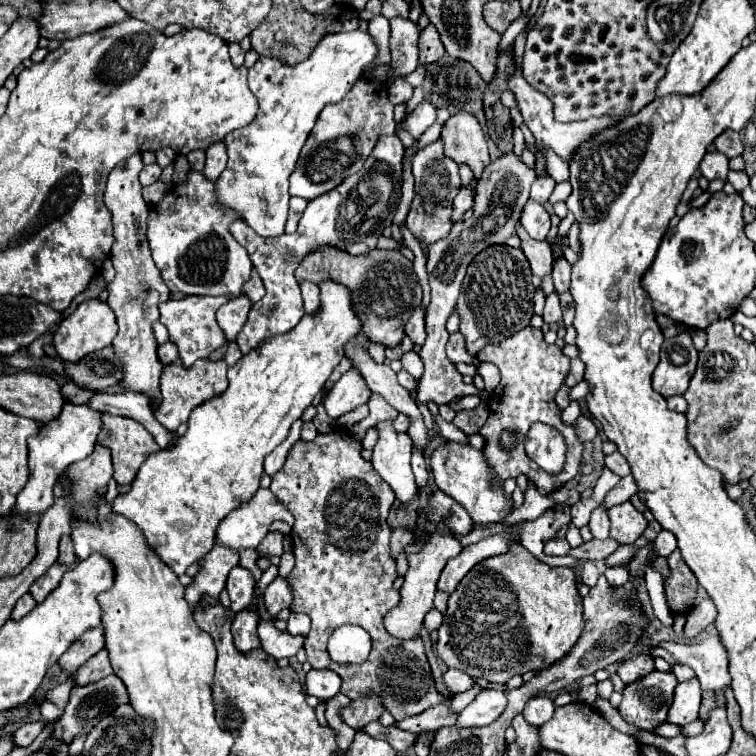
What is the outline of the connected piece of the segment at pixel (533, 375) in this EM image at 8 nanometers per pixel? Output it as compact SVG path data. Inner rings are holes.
M528 325L528 327L520 329L516 335L508 337L506 341L484 347L476 357L480 363L494 363L500 369L500 377L502 377L500 385L492 391L492 399L488 401L490 417L484 423L484 427L480 429L480 435L486 437L484 453L488 455L488 461L492 463L498 479L506 481L508 477L518 477L520 473L524 473L528 479L532 479L536 483L536 487L542 495L548 495L558 485L564 485L566 481L576 477L576 473L582 467L584 443L578 439L576 427L562 421L562 409L554 401L556 391L564 385L568 371L570 371L570 359L562 353L562 349L558 345L548 345L544 341L544 333L540 329L534 329ZM536 421L548 423L548 425L556 427L558 431L562 431L562 435L568 443L564 471L560 475L556 475L556 479L552 479L552 475L546 475L544 471L540 471L540 467L536 467L536 463L526 455L526 449L524 449L526 433L530 431L530 427Z

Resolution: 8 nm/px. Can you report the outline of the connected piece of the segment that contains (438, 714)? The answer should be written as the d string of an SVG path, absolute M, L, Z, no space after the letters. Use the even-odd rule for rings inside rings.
M440 703L420 715L412 715L402 721L396 721L396 727L410 731L414 735L422 731L438 731L440 727L450 727L450 725L456 725L456 713L450 711L450 703Z

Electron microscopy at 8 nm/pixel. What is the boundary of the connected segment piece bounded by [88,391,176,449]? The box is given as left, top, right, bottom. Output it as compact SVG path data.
M96 393L92 395L92 399L88 401L88 407L100 413L110 413L110 415L122 415L122 417L130 417L136 419L138 423L142 423L156 439L156 443L164 449L174 437L174 431L168 431L166 427L162 427L156 419L154 413L148 405L148 397L146 395L138 395L138 393L120 393L120 395L110 395L110 393Z

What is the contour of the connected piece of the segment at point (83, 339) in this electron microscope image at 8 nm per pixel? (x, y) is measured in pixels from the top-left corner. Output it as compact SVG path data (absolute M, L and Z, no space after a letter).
M86 299L82 301L76 311L72 315L68 315L56 329L54 333L54 347L60 359L64 361L80 361L84 355L104 349L112 343L112 339L116 337L116 315L112 313L112 309L108 307L108 303L100 301L100 299Z

